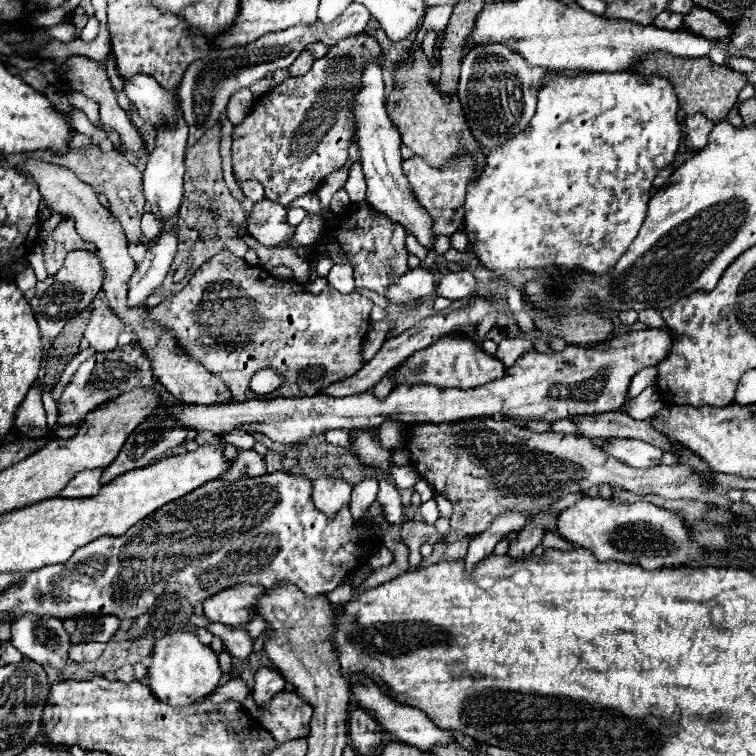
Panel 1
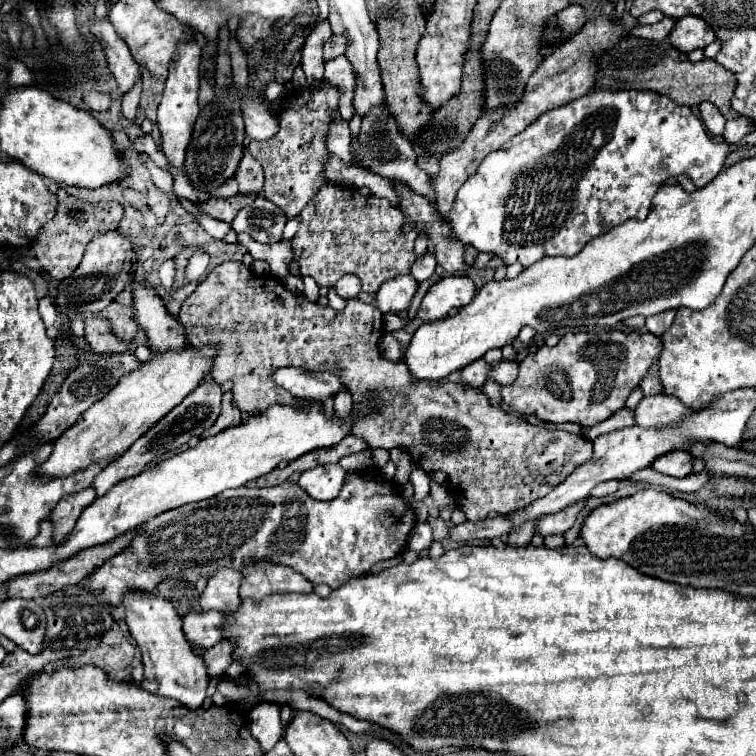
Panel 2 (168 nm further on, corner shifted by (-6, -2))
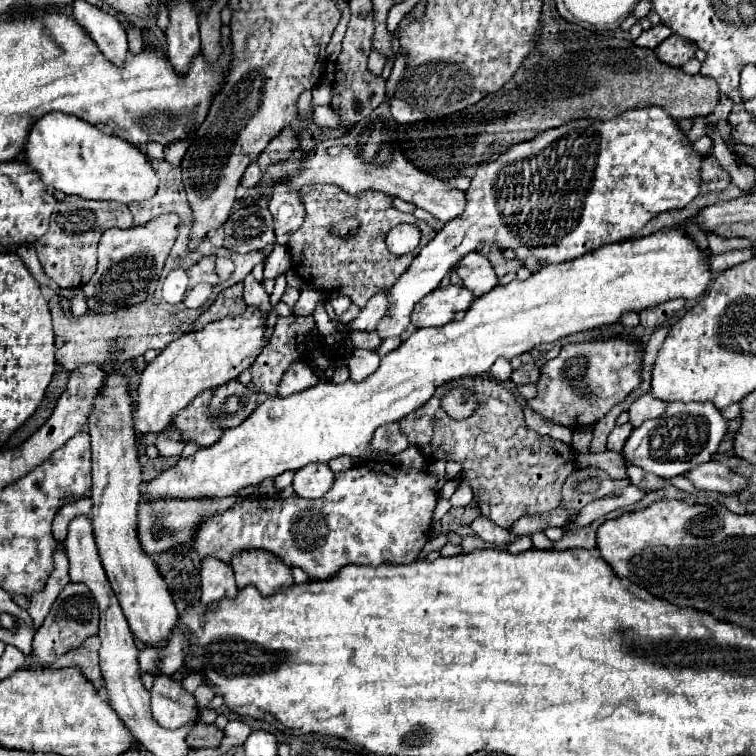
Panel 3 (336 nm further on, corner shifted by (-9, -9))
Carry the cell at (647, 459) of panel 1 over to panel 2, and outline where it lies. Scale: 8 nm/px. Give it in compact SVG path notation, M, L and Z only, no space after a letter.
M675 451L675 453L665 453L663 457L659 457L659 461L651 465L651 469L655 469L657 473L673 475L673 477L685 477L691 473L691 461L693 459L689 457L689 453Z

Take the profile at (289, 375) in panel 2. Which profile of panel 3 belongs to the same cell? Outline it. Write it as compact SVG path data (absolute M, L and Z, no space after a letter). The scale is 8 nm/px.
M296 362L294 366L290 366L280 384L278 384L278 396L290 396L296 392L302 392L310 386L316 386L320 382L320 378L316 378L316 374L302 362Z

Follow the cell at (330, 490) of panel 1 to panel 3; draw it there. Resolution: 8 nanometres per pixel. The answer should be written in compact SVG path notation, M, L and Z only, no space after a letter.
M308 464L294 474L292 488L302 498L322 498L334 484L334 472L328 464Z

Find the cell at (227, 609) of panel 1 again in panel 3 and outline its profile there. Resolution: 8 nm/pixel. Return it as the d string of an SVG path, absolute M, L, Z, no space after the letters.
M206 556L206 560L200 560L200 582L204 604L218 602L226 596L236 596L238 592L230 564L214 560L214 556Z

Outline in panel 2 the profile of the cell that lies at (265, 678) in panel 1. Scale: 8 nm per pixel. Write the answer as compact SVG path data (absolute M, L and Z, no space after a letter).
M263 703L251 709L249 713L249 727L251 735L261 743L263 751L273 749L273 745L283 737L283 723L279 717L279 705L277 703Z

